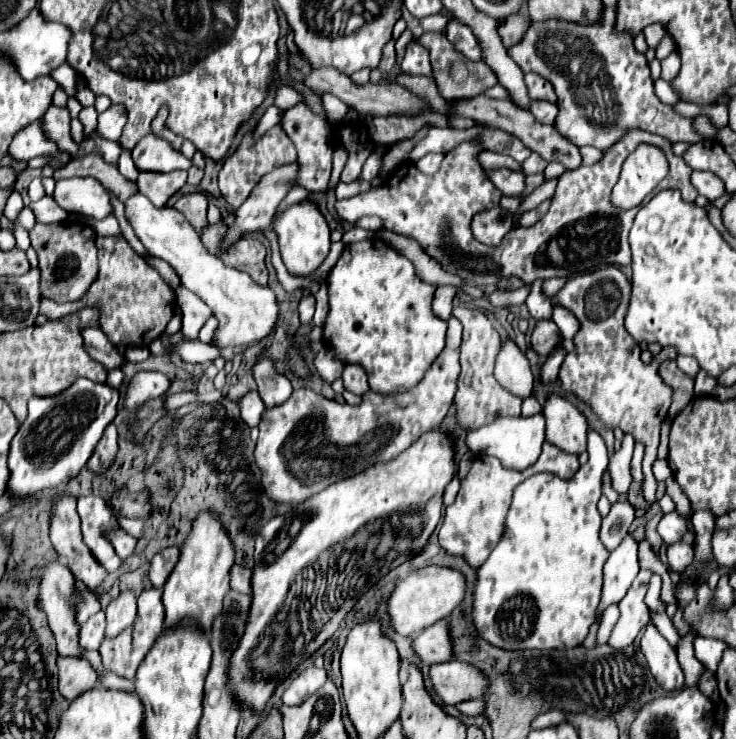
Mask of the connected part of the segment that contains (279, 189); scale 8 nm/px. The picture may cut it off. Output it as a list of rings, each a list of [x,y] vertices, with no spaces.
[[[291,162],[285,166],[277,166],[273,172],[265,174],[265,178],[261,178],[261,182],[253,188],[251,196],[237,210],[235,224],[229,226],[223,248],[231,246],[245,232],[257,232],[257,230],[265,230],[271,226],[277,206],[295,184],[297,168],[299,164]]]

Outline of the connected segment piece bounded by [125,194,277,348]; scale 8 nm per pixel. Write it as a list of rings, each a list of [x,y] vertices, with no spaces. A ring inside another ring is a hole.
[[[135,194],[125,202],[125,216],[147,252],[169,262],[179,274],[181,284],[187,290],[193,290],[213,310],[213,316],[219,322],[211,340],[213,346],[247,346],[259,342],[271,332],[277,320],[275,292],[269,286],[259,286],[253,282],[249,274],[227,268],[217,256],[211,256],[201,244],[197,230],[181,212],[169,206],[157,210],[143,194]]]

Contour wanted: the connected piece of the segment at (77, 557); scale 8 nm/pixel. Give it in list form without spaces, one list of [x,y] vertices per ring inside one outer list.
[[[63,496],[61,500],[57,500],[57,504],[53,508],[53,516],[51,516],[51,542],[53,542],[53,548],[57,550],[59,558],[73,572],[73,576],[77,580],[83,580],[91,590],[97,590],[103,584],[103,580],[109,576],[109,572],[103,568],[103,564],[93,556],[93,552],[83,542],[81,518],[77,514],[77,500],[73,496]]]

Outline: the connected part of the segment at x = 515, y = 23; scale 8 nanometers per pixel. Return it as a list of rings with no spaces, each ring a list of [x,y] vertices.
[[[523,12],[513,14],[513,16],[509,16],[507,20],[503,20],[503,22],[499,24],[499,34],[501,34],[503,46],[505,46],[505,48],[511,48],[513,44],[521,42],[523,36],[525,36],[525,32],[529,30],[529,26],[531,26],[531,20],[529,20],[529,16],[523,14]]]

